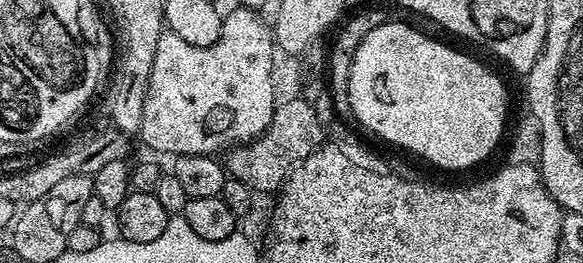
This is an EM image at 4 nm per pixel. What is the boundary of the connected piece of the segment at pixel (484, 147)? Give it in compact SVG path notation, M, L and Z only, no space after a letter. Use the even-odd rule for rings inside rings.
M385 21L378 25L378 29L370 29L356 50L356 59L350 65L350 85L348 86L348 100L352 106L353 120L361 123L368 131L373 131L380 139L385 139L388 143L393 143L396 147L401 147L404 151L413 151L416 155L421 155L428 163L433 163L436 167L441 167L444 171L464 171L467 167L476 167L483 159L488 159L492 155L492 150L500 143L500 138L505 138L504 122L508 119L508 91L504 88L504 83L488 67L483 67L476 59L471 59L464 51L451 51L444 43L435 43L428 35L420 35L416 27L403 27L400 23Z

